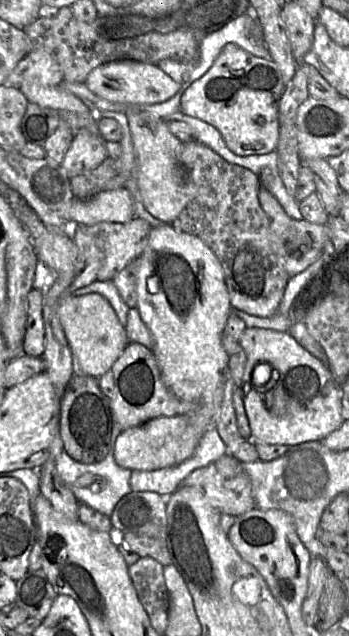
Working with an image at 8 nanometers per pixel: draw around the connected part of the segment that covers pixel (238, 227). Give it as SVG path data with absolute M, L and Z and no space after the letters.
M198 140L182 144L179 162L195 187L195 197L172 226L199 237L216 255L224 272L232 308L259 317L274 315L289 276L274 250L270 220L259 203L258 176L247 168L227 162Z

